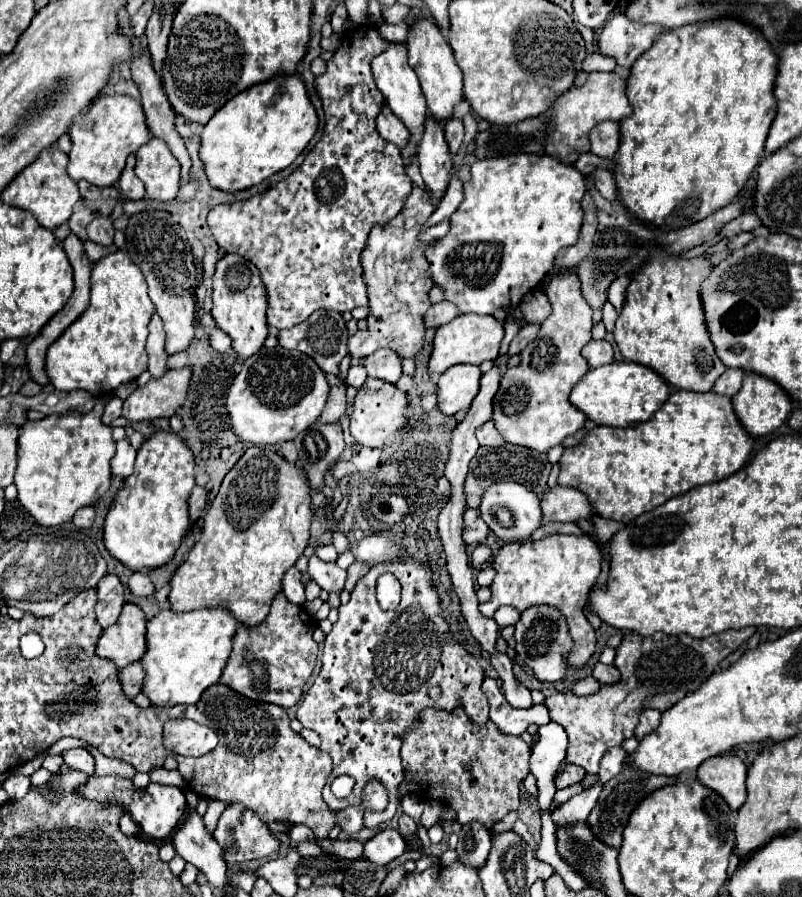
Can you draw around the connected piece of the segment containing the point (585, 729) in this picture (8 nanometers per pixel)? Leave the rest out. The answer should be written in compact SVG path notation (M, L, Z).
M745 627L739 631L723 631L705 639L693 639L687 635L671 637L665 633L653 633L651 637L625 633L615 655L615 667L621 671L621 681L617 685L603 685L599 693L589 697L557 693L545 699L551 721L559 723L569 737L567 755L559 765L555 779L565 765L581 765L587 773L597 773L603 753L609 747L621 745L623 739L633 737L633 729L643 709L643 699L677 689L689 693L695 691L715 671L715 667L753 633L753 627Z

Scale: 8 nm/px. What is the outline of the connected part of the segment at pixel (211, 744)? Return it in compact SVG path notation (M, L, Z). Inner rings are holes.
M171 719L163 727L163 743L177 755L203 757L218 744L218 735L213 729L193 720Z

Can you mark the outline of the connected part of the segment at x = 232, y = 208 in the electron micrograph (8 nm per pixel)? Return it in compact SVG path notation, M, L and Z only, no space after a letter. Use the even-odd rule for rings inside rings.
M373 27L347 29L341 45L327 61L327 71L321 77L315 77L313 83L323 101L325 129L305 161L273 189L241 203L217 205L207 217L211 233L225 253L237 253L259 269L267 289L267 325L279 331L307 321L317 309L345 313L367 305L361 253L367 245L369 231L375 225L387 225L387 221L403 209L407 193L413 189L411 179L405 175L399 149L383 141L375 129L375 117L383 107L383 95L371 73L371 59L385 51L387 45L389 43L383 41ZM347 85L351 85L351 91L345 89Z

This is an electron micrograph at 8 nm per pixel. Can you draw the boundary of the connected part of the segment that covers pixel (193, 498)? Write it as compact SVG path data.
M193 487L187 505L189 505L189 519L197 521L201 517L201 513L203 513L205 505L207 505L207 491L205 491L205 487Z

